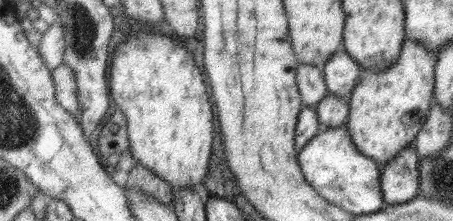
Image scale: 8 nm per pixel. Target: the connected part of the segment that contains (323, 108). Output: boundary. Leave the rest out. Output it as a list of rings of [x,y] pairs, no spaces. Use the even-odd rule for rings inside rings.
[[[407,38],[391,64],[361,68],[359,82],[348,102],[343,97],[326,94],[316,105],[317,116],[322,125],[347,124],[358,151],[380,163],[381,167],[402,149],[414,144],[434,99],[435,61],[435,55],[424,44]]]

